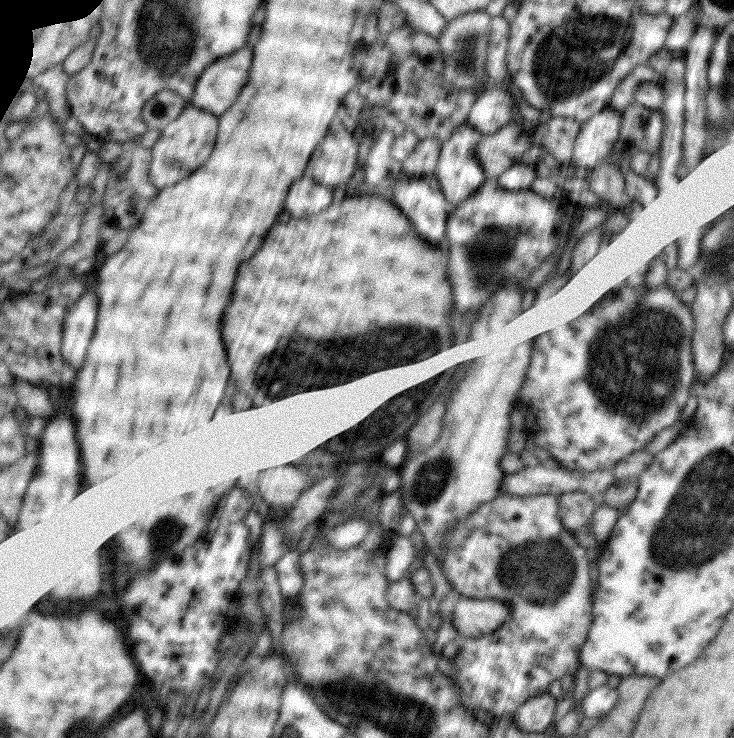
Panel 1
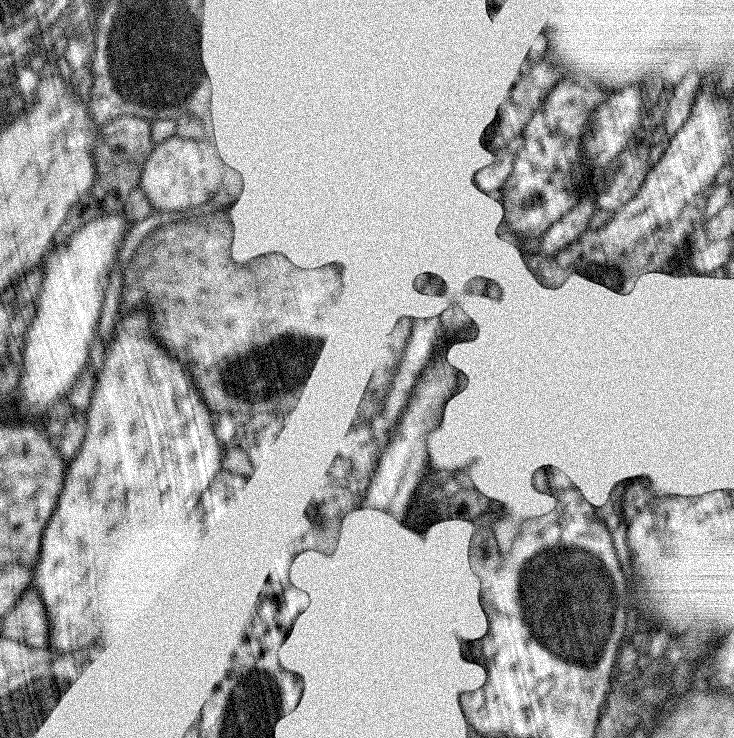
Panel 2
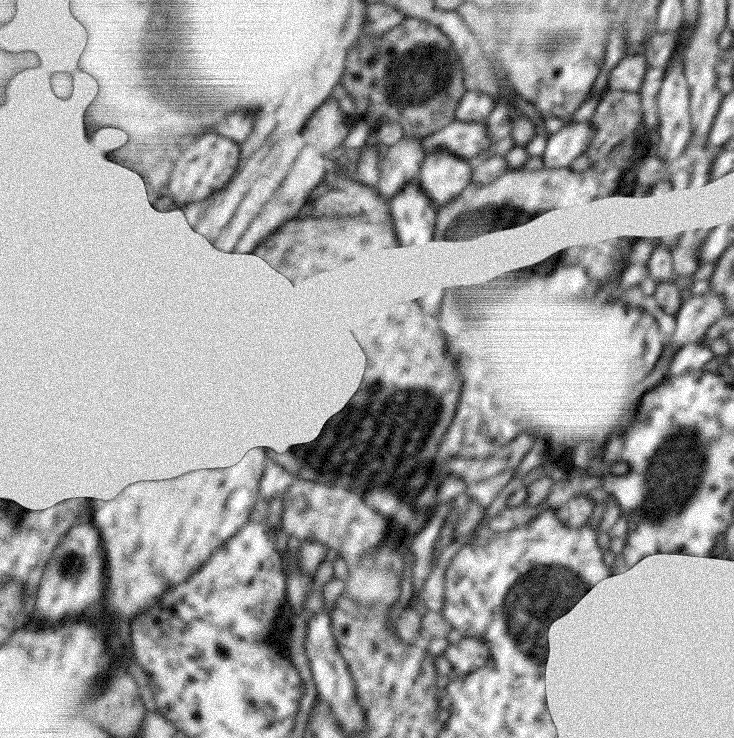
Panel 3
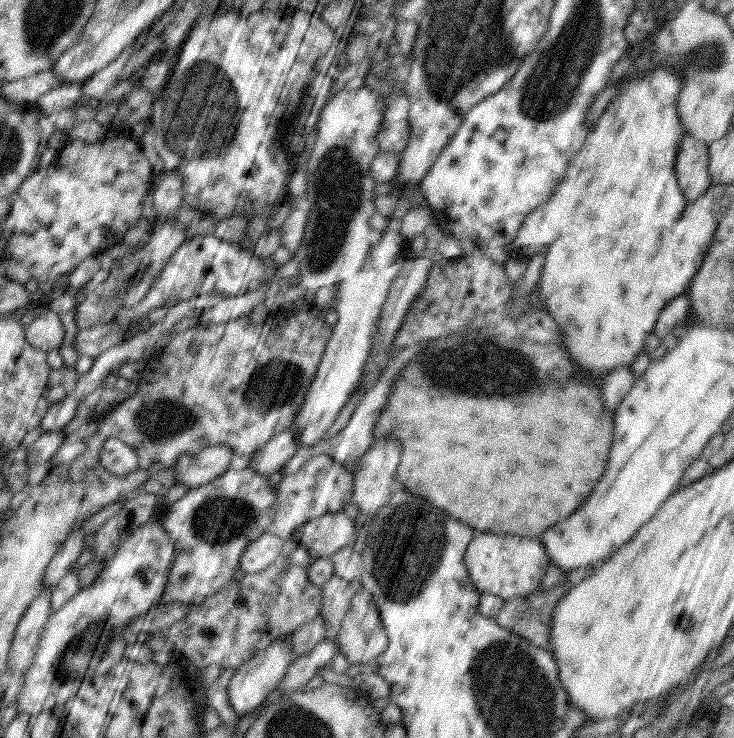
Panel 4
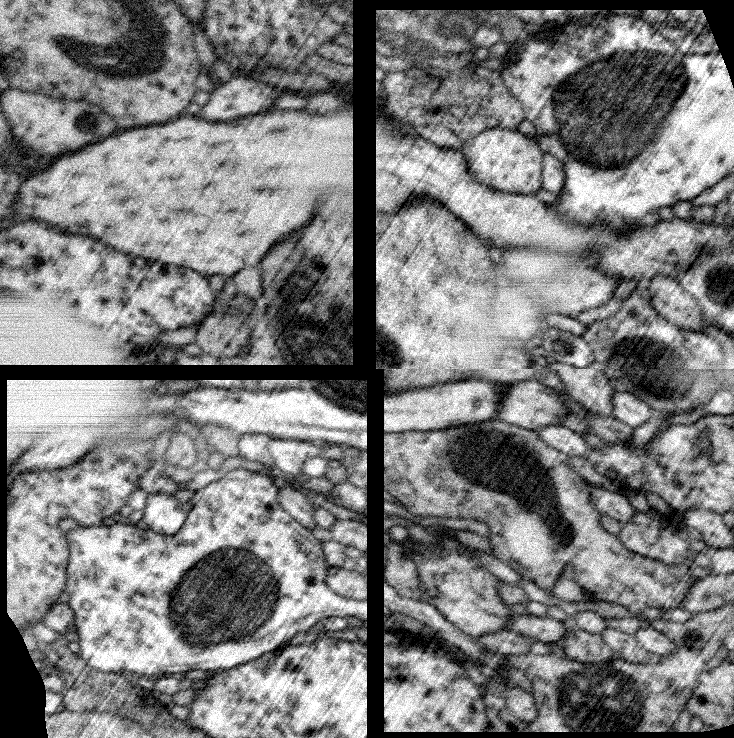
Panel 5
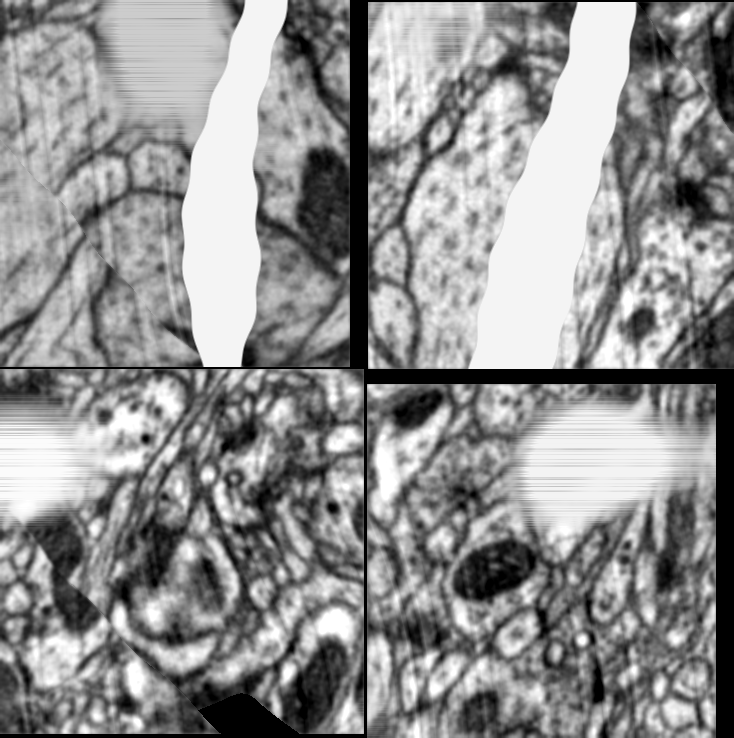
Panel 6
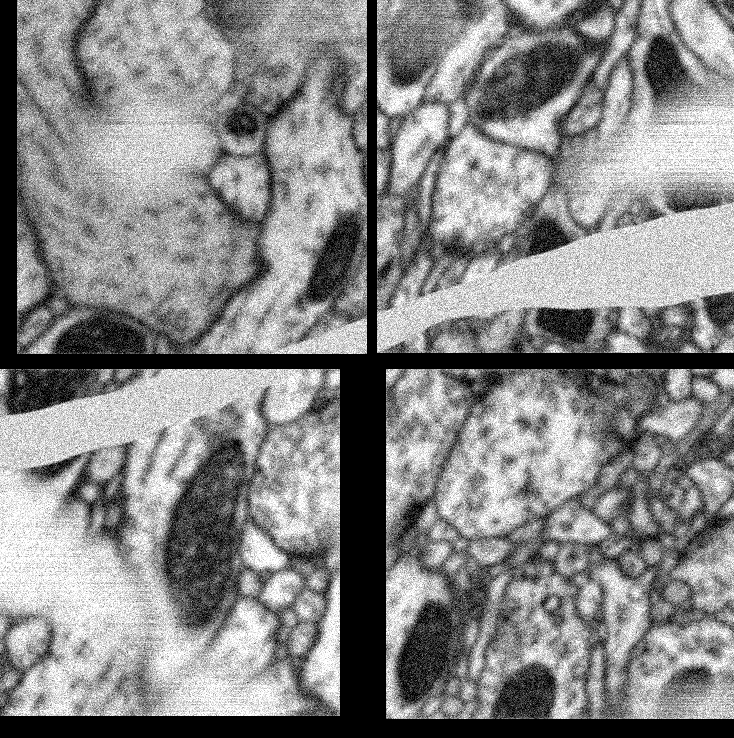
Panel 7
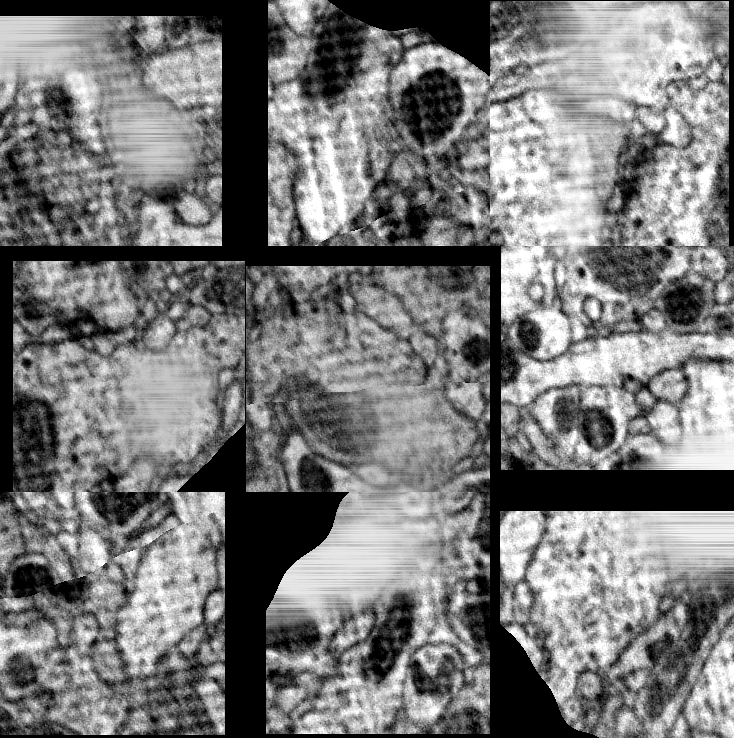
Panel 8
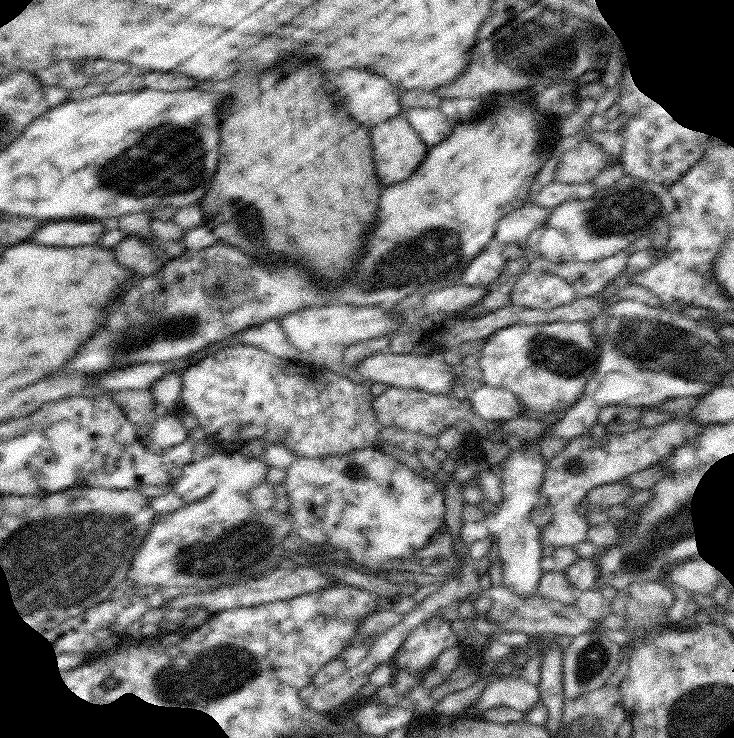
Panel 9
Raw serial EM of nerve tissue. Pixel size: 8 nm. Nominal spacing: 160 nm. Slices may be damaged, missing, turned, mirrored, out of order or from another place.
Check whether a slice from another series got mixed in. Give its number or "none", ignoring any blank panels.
8

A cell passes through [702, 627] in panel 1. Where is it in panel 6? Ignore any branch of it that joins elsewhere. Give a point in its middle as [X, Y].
[263, 469]

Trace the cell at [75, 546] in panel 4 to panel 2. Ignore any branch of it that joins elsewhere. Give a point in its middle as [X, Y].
[682, 97]

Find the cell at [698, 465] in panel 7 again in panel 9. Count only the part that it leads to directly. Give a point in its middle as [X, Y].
[522, 696]

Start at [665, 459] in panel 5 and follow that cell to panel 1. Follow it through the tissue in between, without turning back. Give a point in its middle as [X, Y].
[570, 42]

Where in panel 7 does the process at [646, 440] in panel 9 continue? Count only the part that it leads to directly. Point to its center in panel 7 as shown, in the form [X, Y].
[589, 200]

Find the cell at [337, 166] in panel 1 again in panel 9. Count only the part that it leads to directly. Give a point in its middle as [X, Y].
[580, 166]

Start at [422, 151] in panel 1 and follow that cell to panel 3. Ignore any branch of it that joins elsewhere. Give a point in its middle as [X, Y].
[404, 162]

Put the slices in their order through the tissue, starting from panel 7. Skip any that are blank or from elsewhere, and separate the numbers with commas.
7, 9, 6, 4, 2, 5, 3, 1

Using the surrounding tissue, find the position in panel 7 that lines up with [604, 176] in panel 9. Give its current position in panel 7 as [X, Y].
[381, 11]

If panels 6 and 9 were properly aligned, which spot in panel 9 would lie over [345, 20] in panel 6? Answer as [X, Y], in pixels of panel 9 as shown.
[602, 144]

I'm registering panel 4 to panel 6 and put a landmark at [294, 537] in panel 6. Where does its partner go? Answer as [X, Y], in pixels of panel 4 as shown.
[85, 134]

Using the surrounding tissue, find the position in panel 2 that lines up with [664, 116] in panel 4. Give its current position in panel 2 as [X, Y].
[47, 645]

